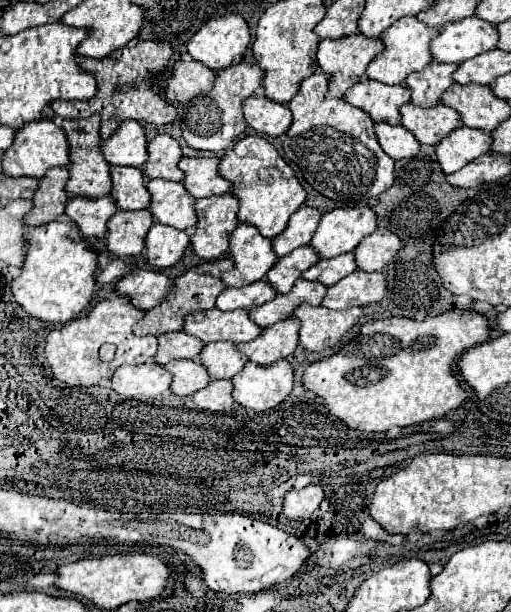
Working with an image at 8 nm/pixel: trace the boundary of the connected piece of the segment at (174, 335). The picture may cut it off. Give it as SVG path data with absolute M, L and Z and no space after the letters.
M169 332L169 334L161 334L157 336L159 340L159 348L155 354L155 364L165 366L171 360L179 360L179 358L189 358L189 360L197 360L201 350L203 350L203 342L195 336L189 336L187 332Z

